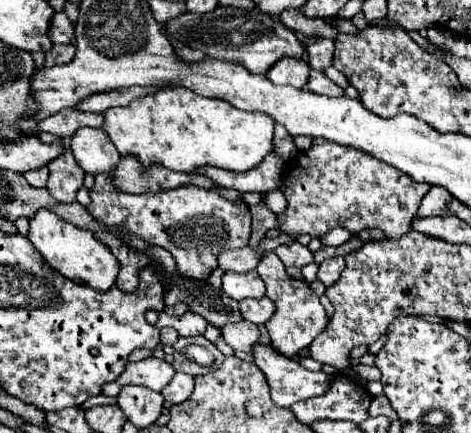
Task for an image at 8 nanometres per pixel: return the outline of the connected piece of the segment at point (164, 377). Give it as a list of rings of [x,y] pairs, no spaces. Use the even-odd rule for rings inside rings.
[[[150,356],[146,360],[126,364],[126,370],[122,372],[122,376],[116,382],[106,384],[102,388],[102,394],[116,396],[120,392],[120,388],[126,384],[140,384],[140,386],[146,386],[150,390],[160,392],[162,388],[166,388],[170,384],[174,374],[176,374],[176,370],[168,360],[160,360],[160,358]]]

